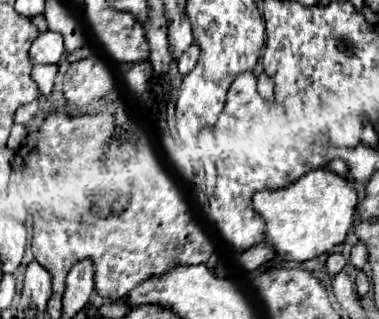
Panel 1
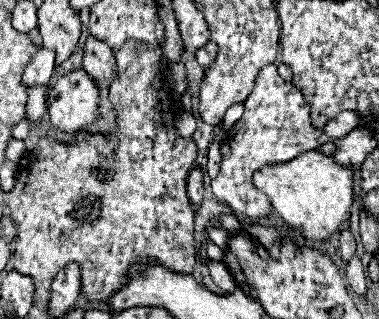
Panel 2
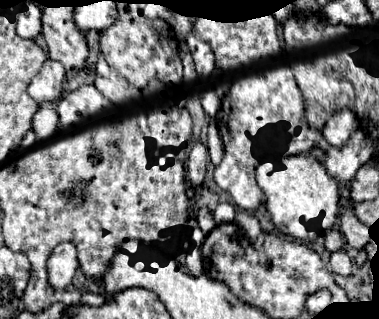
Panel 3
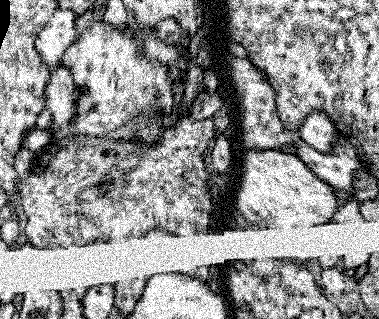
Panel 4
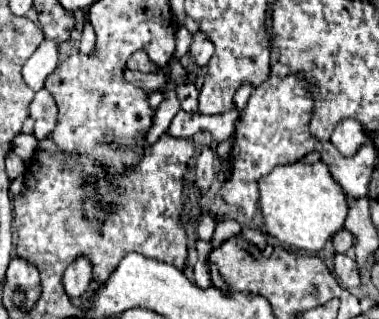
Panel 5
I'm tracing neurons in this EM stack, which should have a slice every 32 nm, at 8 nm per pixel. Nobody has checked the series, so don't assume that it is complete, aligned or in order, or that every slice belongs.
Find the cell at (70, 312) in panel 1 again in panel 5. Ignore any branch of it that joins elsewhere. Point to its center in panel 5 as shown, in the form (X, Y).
(76, 279)

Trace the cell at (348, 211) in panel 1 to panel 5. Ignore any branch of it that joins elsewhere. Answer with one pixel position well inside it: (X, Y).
(303, 207)

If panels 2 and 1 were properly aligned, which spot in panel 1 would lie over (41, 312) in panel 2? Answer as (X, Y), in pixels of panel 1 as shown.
(60, 302)

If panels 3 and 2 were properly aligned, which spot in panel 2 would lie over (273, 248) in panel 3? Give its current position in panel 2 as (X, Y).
(292, 255)

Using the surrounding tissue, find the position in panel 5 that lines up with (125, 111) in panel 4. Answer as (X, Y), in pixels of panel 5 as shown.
(99, 118)

